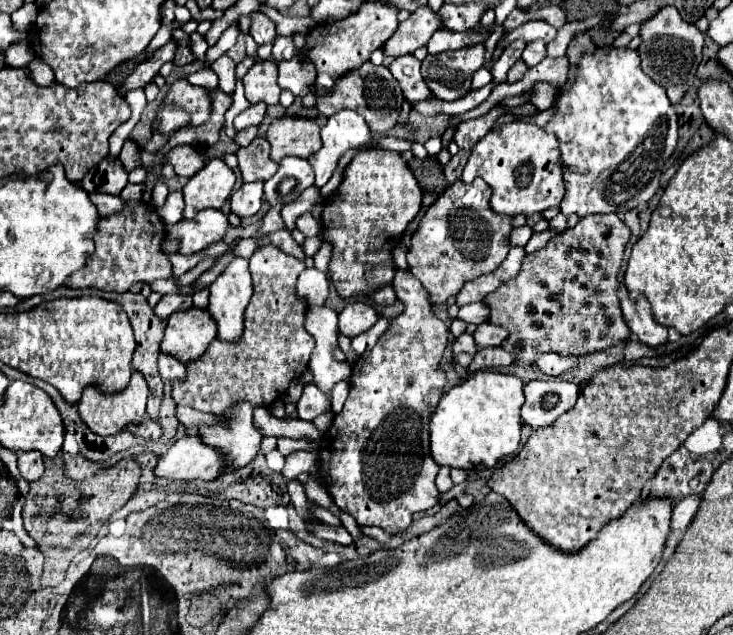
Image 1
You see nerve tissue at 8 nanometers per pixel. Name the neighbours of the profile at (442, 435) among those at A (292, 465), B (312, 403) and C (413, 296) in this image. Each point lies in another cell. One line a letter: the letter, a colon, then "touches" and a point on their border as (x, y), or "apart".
A: apart
B: apart
C: touches (429, 433)

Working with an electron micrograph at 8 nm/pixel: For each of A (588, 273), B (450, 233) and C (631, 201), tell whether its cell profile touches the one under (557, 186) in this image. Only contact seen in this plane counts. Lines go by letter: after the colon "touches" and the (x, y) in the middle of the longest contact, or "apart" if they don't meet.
A: apart
B: touches (489, 195)
C: touches (559, 162)

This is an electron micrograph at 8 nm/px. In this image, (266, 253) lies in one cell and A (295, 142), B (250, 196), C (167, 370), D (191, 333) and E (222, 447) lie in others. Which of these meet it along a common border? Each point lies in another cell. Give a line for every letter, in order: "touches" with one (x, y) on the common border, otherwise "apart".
A: apart
B: apart
C: touches (185, 376)
D: touches (202, 354)
E: touches (237, 403)

